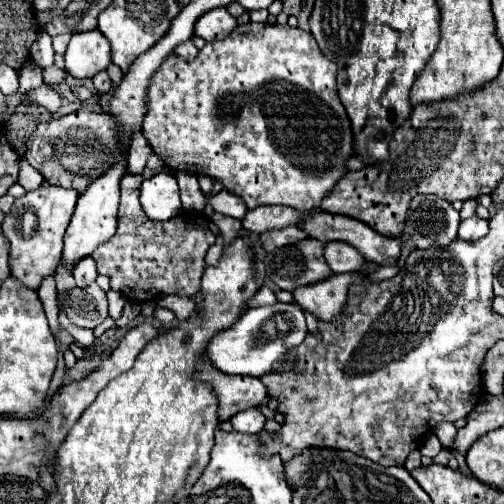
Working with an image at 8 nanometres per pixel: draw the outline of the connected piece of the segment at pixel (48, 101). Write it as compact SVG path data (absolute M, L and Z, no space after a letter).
M42 85L38 89L26 91L26 101L34 101L34 103L46 107L50 113L58 113L58 109L62 105L62 97L58 95L58 91L54 91L48 85Z

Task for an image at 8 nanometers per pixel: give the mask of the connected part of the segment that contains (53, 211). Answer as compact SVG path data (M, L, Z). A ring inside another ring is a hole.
M44 183L40 189L18 197L12 211L6 215L2 231L10 241L10 275L16 277L24 287L38 291L42 279L54 275L62 255L62 237L74 213L76 201L78 193L74 189L62 189Z

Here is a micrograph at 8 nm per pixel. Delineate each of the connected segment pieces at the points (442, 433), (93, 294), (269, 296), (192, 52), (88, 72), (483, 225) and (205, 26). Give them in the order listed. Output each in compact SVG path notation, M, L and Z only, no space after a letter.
M440 423L440 425L436 425L434 433L440 441L444 441L444 449L448 449L448 445L452 443L452 437L456 437L458 429L454 427L454 423Z
M96 283L88 285L86 289L76 287L66 301L66 315L78 327L98 327L108 317L106 293Z
M262 285L262 287L256 291L256 295L254 295L254 297L248 301L246 309L250 309L250 307L260 307L260 305L274 305L274 303L276 303L274 291L272 291L270 287Z
M184 41L184 43L180 43L180 45L174 49L174 53L180 55L182 59L186 59L186 61L192 61L192 59L198 55L198 49L196 49L196 45L194 45L192 41Z
M82 31L72 35L64 55L66 71L72 77L94 77L110 65L110 41L98 31Z
M476 215L470 217L470 219L464 219L460 223L460 229L458 229L458 237L466 239L466 241L482 239L486 233L488 233L488 221L484 221L484 219L476 217Z
M220 7L200 17L200 21L194 25L194 35L212 43L212 41L228 37L234 27L236 27L236 19L224 7Z

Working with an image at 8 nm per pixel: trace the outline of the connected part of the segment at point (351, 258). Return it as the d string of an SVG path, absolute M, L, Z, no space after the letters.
M330 241L324 245L324 259L334 273L352 273L364 267L364 257L342 241Z

